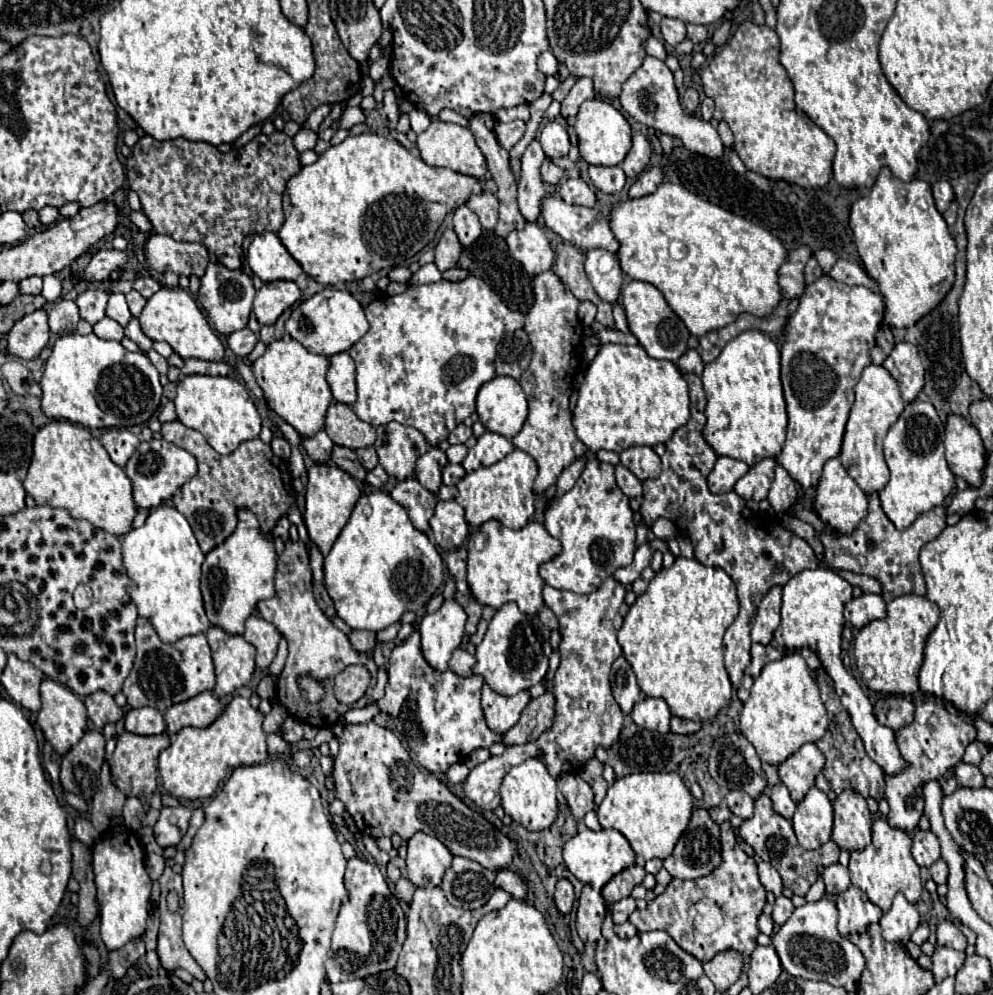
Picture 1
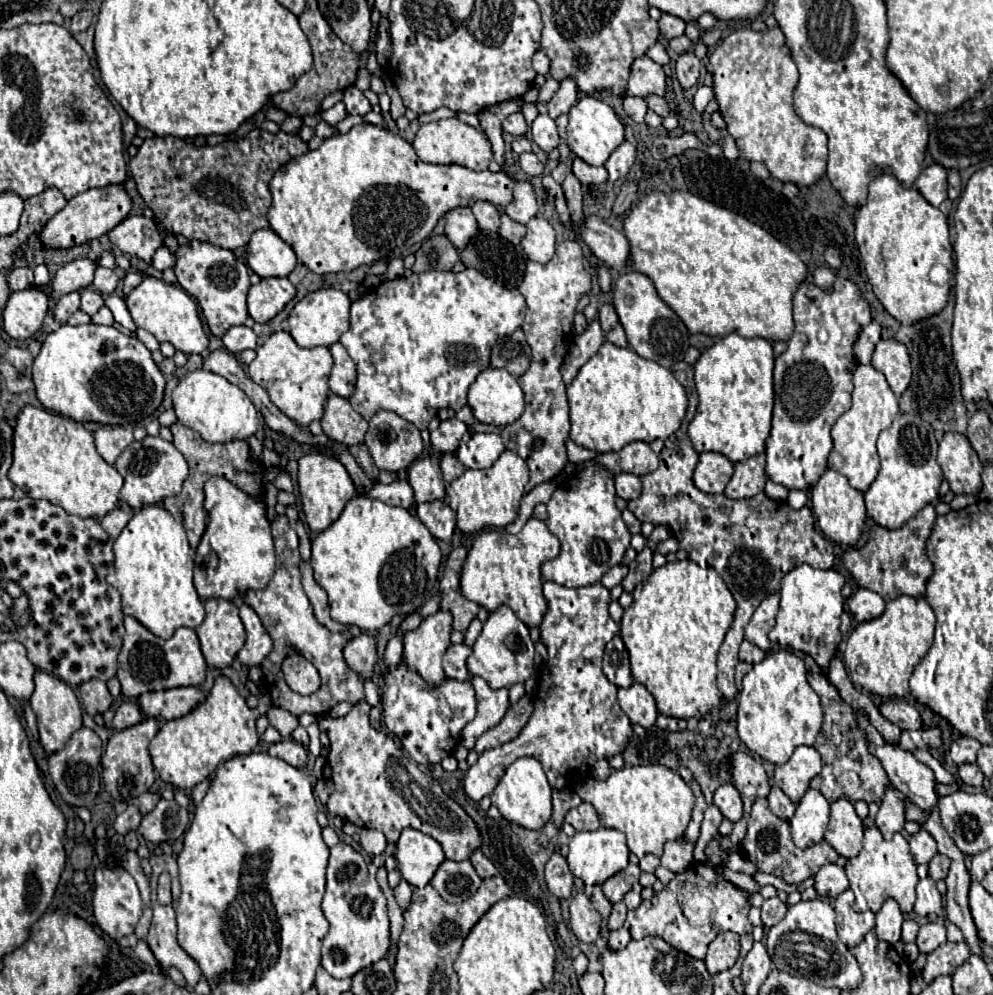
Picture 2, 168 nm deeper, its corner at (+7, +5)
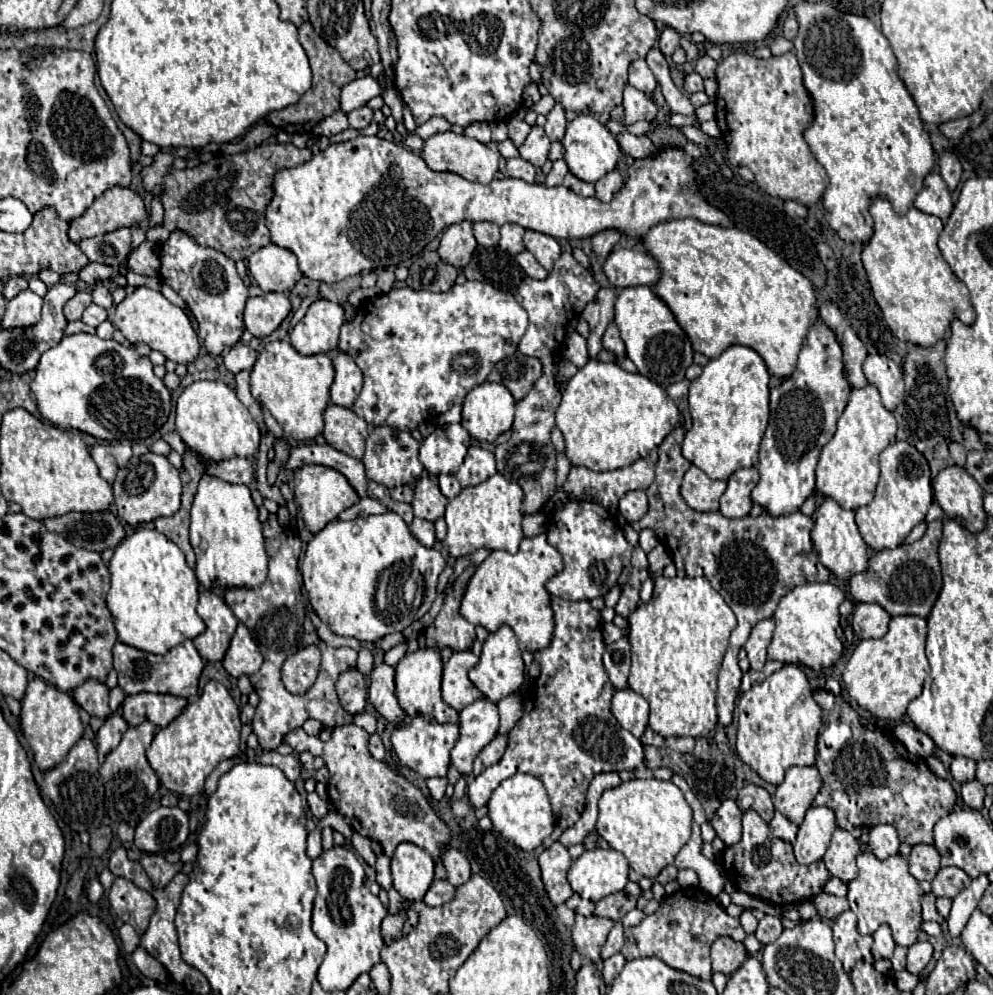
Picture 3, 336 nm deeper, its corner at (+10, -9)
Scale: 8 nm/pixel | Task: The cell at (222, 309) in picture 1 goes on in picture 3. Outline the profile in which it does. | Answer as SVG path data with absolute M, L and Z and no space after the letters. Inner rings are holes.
M176 230L166 242L160 244L160 278L174 288L192 314L198 320L198 336L208 354L220 356L226 348L232 348L244 332L244 304L248 300L248 288L236 272L236 264L226 254L196 244L188 234Z

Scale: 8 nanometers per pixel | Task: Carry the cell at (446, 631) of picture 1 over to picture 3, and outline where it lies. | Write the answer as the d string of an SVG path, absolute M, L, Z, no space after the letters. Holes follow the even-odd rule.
M422 648L412 654L406 654L398 666L396 666L396 698L400 708L408 716L428 716L432 722L446 724L446 722L458 722L458 712L452 710L448 704L444 704L440 696L440 678L442 678L442 660L440 654L432 648Z

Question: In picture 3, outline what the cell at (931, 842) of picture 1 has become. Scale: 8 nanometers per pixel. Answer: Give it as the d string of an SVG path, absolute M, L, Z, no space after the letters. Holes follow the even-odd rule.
M916 844L912 846L908 864L916 880L932 880L940 870L940 854L932 844Z

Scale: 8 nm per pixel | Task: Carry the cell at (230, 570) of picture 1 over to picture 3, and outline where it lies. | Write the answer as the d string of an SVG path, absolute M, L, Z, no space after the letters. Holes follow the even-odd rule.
M204 474L190 508L190 542L196 552L196 578L204 588L212 588L214 584L222 588L252 588L260 586L268 574L262 526L248 486L228 484Z

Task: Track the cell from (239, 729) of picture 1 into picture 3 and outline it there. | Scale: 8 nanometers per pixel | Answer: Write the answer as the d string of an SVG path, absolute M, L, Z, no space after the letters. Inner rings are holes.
M208 682L200 694L200 698L196 702L186 704L186 708L180 712L178 718L174 718L166 728L160 728L146 752L150 766L154 768L154 772L158 774L160 782L170 790L170 792L178 792L182 796L194 796L198 792L204 790L204 782L206 776L226 758L232 758L238 754L238 744L240 744L240 710L234 702L234 698L230 696L230 692L220 684L220 682Z

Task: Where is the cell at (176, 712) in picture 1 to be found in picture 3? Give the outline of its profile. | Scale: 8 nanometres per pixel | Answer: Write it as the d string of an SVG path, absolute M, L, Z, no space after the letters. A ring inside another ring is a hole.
M138 692L138 694L126 696L126 700L122 702L122 716L130 726L150 720L152 724L164 728L180 714L184 706L186 706L186 700L172 694Z

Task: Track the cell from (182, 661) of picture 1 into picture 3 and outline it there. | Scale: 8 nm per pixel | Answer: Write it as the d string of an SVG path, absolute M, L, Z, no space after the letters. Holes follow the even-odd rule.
M192 640L174 646L172 650L168 650L166 656L142 652L138 648L116 642L112 656L114 656L114 670L118 672L118 686L124 690L124 694L158 692L158 694L172 694L180 698L198 696L198 678L202 674L204 660L200 658Z

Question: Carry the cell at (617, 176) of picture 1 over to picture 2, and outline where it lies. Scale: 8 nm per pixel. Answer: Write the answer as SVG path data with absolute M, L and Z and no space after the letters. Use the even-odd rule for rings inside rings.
M573 158L573 174L579 178L583 186L599 186L607 182L605 166L589 166L581 158Z

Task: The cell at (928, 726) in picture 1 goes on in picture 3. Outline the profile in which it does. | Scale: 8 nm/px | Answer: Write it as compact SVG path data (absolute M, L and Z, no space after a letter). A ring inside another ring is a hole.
M888 824L874 826L874 828L870 828L868 836L870 836L868 846L870 846L870 850L876 858L886 860L886 858L898 854L900 840L898 840L898 834L896 834L894 826L888 826Z

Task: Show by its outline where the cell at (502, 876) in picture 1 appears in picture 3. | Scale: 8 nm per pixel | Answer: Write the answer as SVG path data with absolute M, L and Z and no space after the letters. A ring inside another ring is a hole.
M446 846L440 854L440 860L448 872L448 882L452 886L460 886L460 882L466 882L470 878L470 862L464 854L460 854L456 848Z

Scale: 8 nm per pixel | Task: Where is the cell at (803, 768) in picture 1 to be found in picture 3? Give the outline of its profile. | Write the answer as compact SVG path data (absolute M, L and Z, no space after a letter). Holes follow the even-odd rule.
M814 766L790 768L784 782L776 788L774 808L796 826L802 824L806 810L812 806L816 794L822 788L822 778Z

